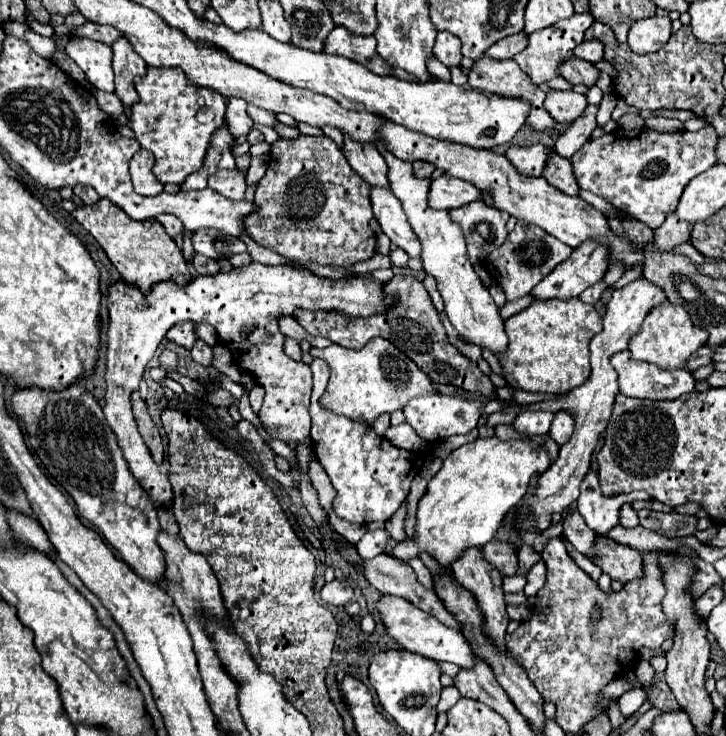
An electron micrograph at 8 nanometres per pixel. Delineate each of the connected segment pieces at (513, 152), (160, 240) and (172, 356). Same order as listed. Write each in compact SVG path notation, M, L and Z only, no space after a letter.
M534 144L534 146L512 146L506 152L506 158L526 176L542 176L550 156L552 148L544 144Z
M100 198L94 206L76 208L72 216L96 238L96 242L104 248L110 262L120 272L122 280L136 286L142 292L150 292L154 284L164 280L174 280L176 284L188 284L192 274L188 270L188 262L182 256L182 250L174 244L174 240L166 234L164 226L148 218L144 222L136 222L128 218L118 206L114 206L108 198Z
M162 350L162 354L160 354L160 364L162 364L166 370L174 370L174 368L178 368L180 358L178 358L178 354L172 352L172 350Z

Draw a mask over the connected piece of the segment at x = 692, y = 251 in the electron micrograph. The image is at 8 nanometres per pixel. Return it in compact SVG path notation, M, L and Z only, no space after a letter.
M684 243L673 248L675 253L684 254L696 265L704 263L705 257L701 255L690 243Z

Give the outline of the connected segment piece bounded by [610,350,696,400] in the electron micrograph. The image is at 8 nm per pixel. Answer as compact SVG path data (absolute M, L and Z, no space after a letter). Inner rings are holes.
M630 350L618 352L610 358L612 368L618 372L620 392L632 398L648 400L676 400L682 394L694 392L696 380L692 372L662 372L648 362L636 362L630 356Z

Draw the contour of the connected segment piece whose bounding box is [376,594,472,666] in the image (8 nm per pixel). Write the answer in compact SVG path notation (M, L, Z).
M380 594L376 610L382 618L382 624L388 632L388 636L392 636L392 640L396 640L404 650L416 652L416 654L432 658L432 660L446 660L446 662L452 662L458 666L472 664L472 648L466 642L466 638L462 636L462 632L456 632L456 630L440 624L434 616L422 612L408 600L400 598L400 596L392 596L392 594Z

